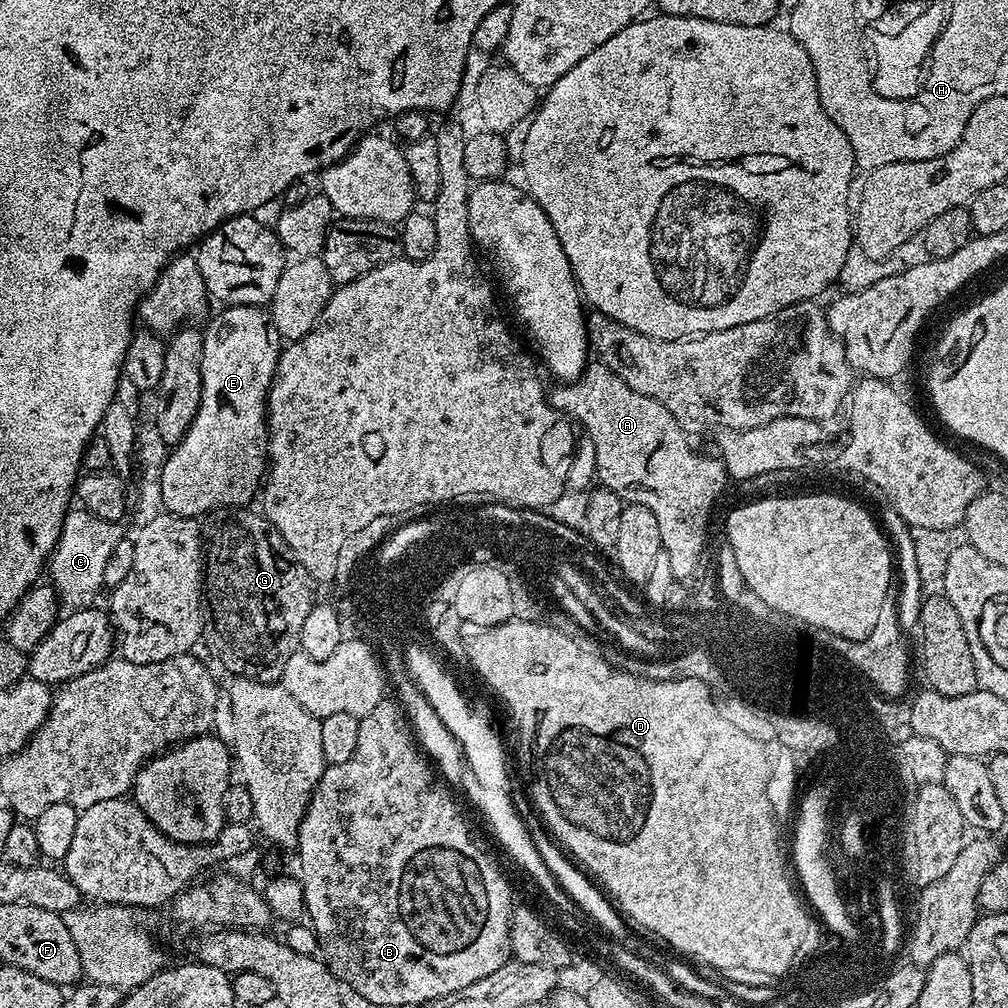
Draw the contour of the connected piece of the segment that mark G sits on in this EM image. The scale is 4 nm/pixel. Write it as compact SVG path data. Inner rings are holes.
M247 507L238 508L218 508L207 513L206 519L202 524L202 596L206 601L206 627L202 632L202 640L212 651L212 656L230 672L233 677L241 676L246 679L254 679L260 683L274 684L284 679L284 671L286 670L286 662L290 662L290 654L300 651L300 639L302 638L302 625L306 623L306 618L310 614L313 604L317 603L316 588L317 581L313 580L310 570L306 570L306 566L302 566L302 562L298 562L298 558L294 554L294 550L290 550L290 546L282 538L282 534L278 534L275 526L268 521L267 516L259 511L248 512Z

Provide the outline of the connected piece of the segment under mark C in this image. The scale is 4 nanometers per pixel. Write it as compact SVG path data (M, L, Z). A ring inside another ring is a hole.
M71 509L64 516L63 530L55 550L46 565L47 575L57 592L60 602L71 609L91 607L96 596L103 591L103 569L114 546L124 538L123 525L117 521L100 519L87 509Z

